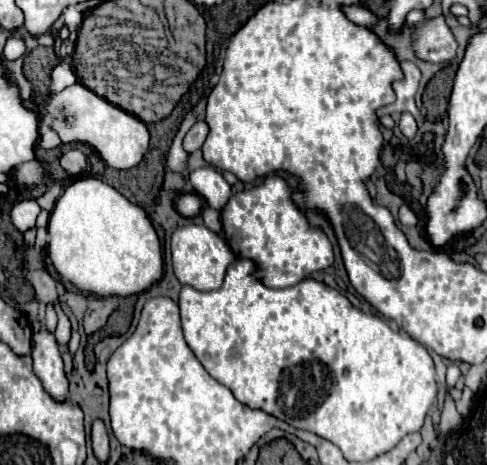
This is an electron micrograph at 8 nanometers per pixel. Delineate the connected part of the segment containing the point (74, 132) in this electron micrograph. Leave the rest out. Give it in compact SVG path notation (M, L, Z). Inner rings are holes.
M75 82L73 86L61 90L59 94L49 94L43 98L43 102L37 108L39 116L45 116L47 112L53 118L53 130L61 138L63 144L89 144L107 166L111 168L133 168L141 162L143 154L149 146L149 130L147 126L131 116L129 112L123 112L121 108L115 108L83 84ZM53 100L61 100L61 106L53 104Z

